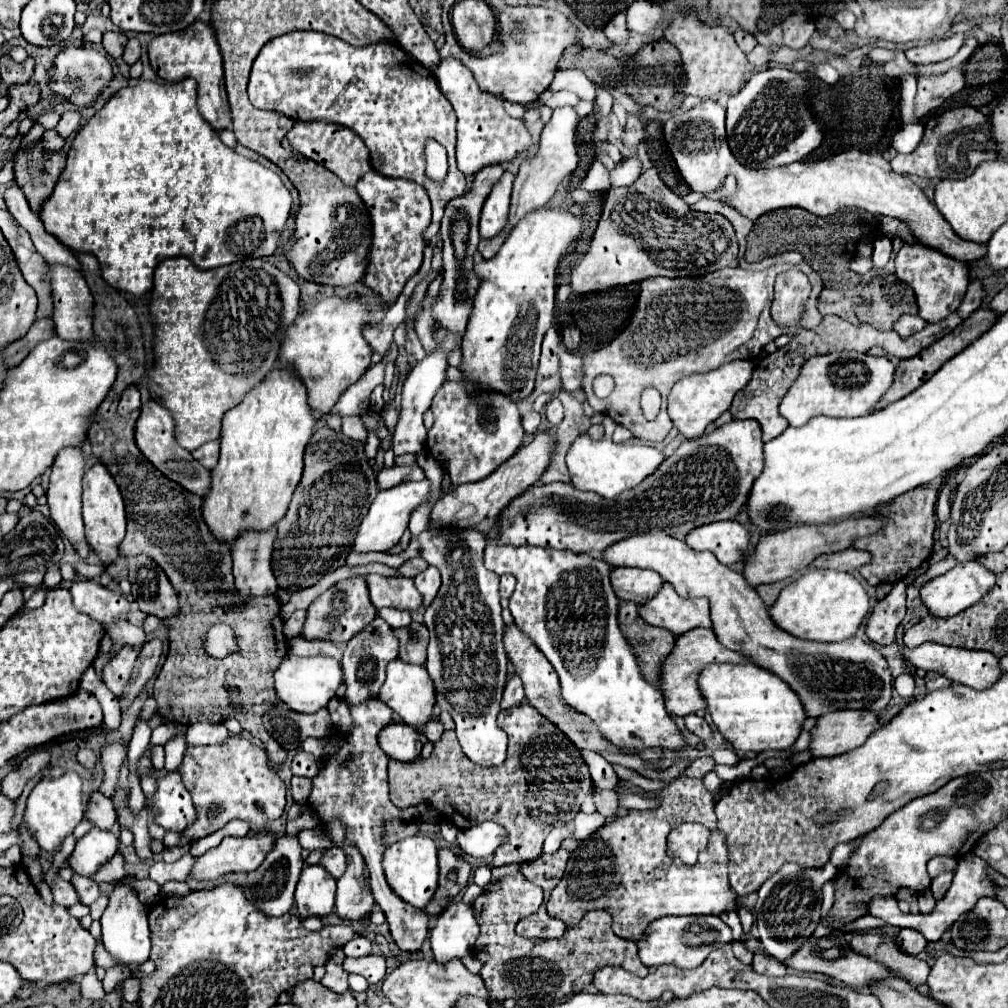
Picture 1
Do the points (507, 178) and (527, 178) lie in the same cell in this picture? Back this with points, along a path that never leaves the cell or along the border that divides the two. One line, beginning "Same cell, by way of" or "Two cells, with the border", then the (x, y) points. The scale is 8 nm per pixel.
Two cells, with the border (480, 239), (496, 238), (497, 236), (499, 236), (499, 234), (504, 233), (505, 228), (508, 226), (509, 214), (511, 209), (511, 196), (515, 176)

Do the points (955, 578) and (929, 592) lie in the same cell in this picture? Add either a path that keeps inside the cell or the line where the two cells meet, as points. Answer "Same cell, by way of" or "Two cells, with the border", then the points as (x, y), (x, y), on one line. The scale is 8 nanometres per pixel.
Same cell, by way of (943, 588)

